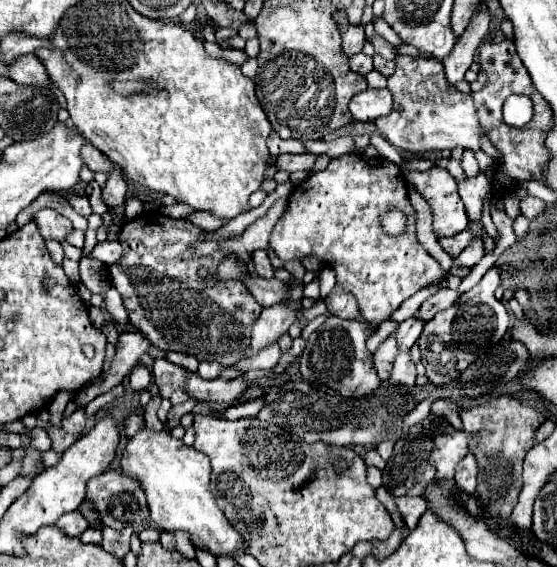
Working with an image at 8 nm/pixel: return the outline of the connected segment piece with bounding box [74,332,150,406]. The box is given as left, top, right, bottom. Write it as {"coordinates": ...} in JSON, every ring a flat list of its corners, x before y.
{"coordinates":[[122,332,118,342,116,342,116,354,110,362,110,368,100,374,90,386,84,386,74,394,74,402,78,406,86,406,90,400,94,400,98,394,104,394,118,386,126,374,138,364,138,358,150,348,150,342,144,334,140,332]]}

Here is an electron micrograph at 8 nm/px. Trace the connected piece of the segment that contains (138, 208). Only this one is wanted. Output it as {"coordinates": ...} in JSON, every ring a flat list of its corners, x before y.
{"coordinates":[[128,198,124,202,124,208,126,208,126,218,128,220,132,220,132,218,136,218,136,216,142,214,142,202,138,198]]}

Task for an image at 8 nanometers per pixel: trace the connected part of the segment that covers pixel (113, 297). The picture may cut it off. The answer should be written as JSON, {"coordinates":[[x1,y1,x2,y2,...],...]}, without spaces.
{"coordinates":[[110,288,110,290,104,294,104,304,106,304,106,310,110,312,110,316,112,316,114,320,118,320,120,324,128,324,128,312,126,312,126,308,124,308,124,304,122,304,120,294,118,294,114,288]]}

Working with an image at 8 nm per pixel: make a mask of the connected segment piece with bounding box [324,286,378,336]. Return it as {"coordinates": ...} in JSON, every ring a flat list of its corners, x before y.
{"coordinates":[[336,286,336,288,328,294,328,298,326,298,324,302,326,302,328,312,330,312,332,316,338,316,338,318,342,318,342,320,366,322,366,326,370,326,370,336,378,330,378,324,372,324,372,322,368,322,368,320,362,318,360,310,358,310,358,302,356,302,356,298,354,298,350,292,344,292,342,288]]}

